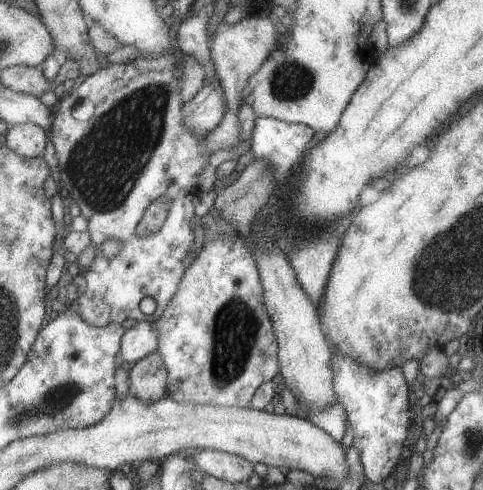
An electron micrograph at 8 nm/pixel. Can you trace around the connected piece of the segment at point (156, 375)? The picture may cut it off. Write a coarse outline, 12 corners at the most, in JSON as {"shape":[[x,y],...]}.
{"shape":[[156,351],[135,362],[129,391],[141,402],[166,397],[166,370]]}

